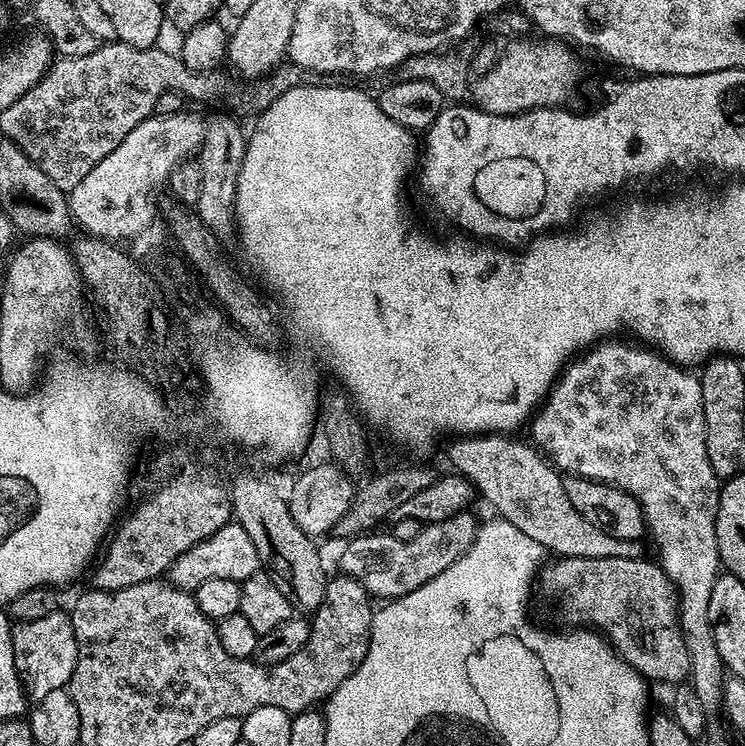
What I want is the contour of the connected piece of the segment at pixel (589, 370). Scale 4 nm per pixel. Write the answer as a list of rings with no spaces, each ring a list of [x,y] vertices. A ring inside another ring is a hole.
[[[624,338],[601,339],[593,344],[591,348],[581,351],[579,355],[564,365],[564,370],[560,373],[559,380],[552,385],[547,396],[544,397],[544,403],[536,409],[530,421],[530,429],[532,428],[530,440],[537,449],[542,450],[543,455],[561,473],[585,476],[588,480],[600,480],[603,484],[613,484],[622,490],[626,490],[640,503],[640,508],[644,512],[647,535],[649,537],[652,535],[652,540],[656,543],[656,552],[660,555],[658,557],[660,569],[672,579],[672,584],[676,587],[676,594],[680,601],[680,629],[684,632],[684,641],[690,654],[690,666],[692,667],[690,686],[698,694],[698,698],[701,699],[709,721],[715,722],[719,716],[720,718],[722,716],[724,682],[726,679],[724,659],[722,654],[718,654],[718,642],[714,642],[714,626],[710,622],[710,590],[714,590],[714,582],[722,572],[720,551],[718,550],[718,534],[716,533],[716,519],[718,518],[718,502],[720,501],[722,480],[721,477],[717,476],[714,466],[711,465],[710,454],[706,448],[706,418],[704,417],[700,377],[695,371],[689,370],[685,365],[676,363],[675,360],[665,356],[659,350],[653,350],[640,342],[627,344],[626,341],[620,339]]]

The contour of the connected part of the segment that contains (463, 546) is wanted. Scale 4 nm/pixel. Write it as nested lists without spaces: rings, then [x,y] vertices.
[[[465,510],[450,518],[442,518],[442,522],[425,524],[420,533],[409,540],[394,538],[385,533],[383,536],[380,530],[357,535],[345,543],[348,545],[340,556],[339,571],[355,577],[369,596],[381,596],[381,601],[384,602],[397,600],[399,596],[418,590],[423,584],[442,574],[442,570],[458,562],[458,558],[462,558],[462,554],[470,550],[470,546],[476,541],[478,527],[478,520],[470,513],[471,511]]]

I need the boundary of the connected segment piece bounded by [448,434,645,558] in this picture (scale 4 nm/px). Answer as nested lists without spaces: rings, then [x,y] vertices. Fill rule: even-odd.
[[[464,434],[448,448],[448,460],[455,471],[472,481],[472,487],[480,492],[497,508],[499,515],[509,520],[518,530],[522,530],[528,538],[537,540],[544,549],[557,557],[573,556],[574,558],[640,558],[645,555],[643,539],[623,540],[606,534],[594,522],[582,518],[578,510],[566,498],[564,481],[561,473],[531,443],[523,444],[512,434]]]

